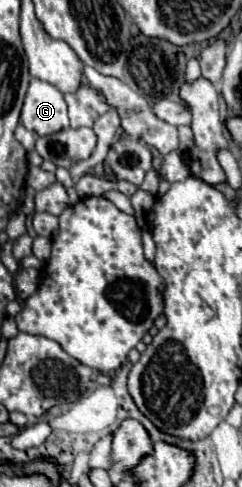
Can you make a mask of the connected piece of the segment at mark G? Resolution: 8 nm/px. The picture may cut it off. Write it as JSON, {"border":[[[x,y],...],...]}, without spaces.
{"border":[[[32,78],[20,122],[38,136],[68,128],[68,106],[62,92],[44,80]]]}

